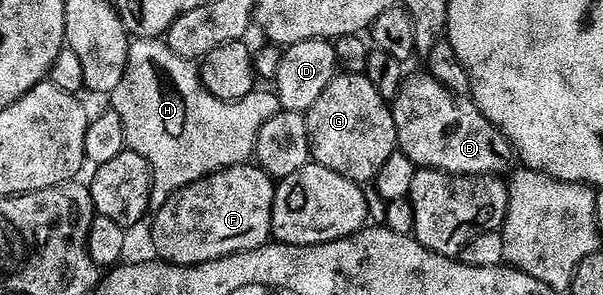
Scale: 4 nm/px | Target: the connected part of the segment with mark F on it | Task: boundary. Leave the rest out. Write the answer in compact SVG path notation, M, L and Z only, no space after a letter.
M252 162L236 164L214 172L184 189L171 202L163 205L156 216L156 233L152 240L161 261L181 266L205 264L243 252L253 252L272 240L272 211L276 197L276 184L263 168Z

